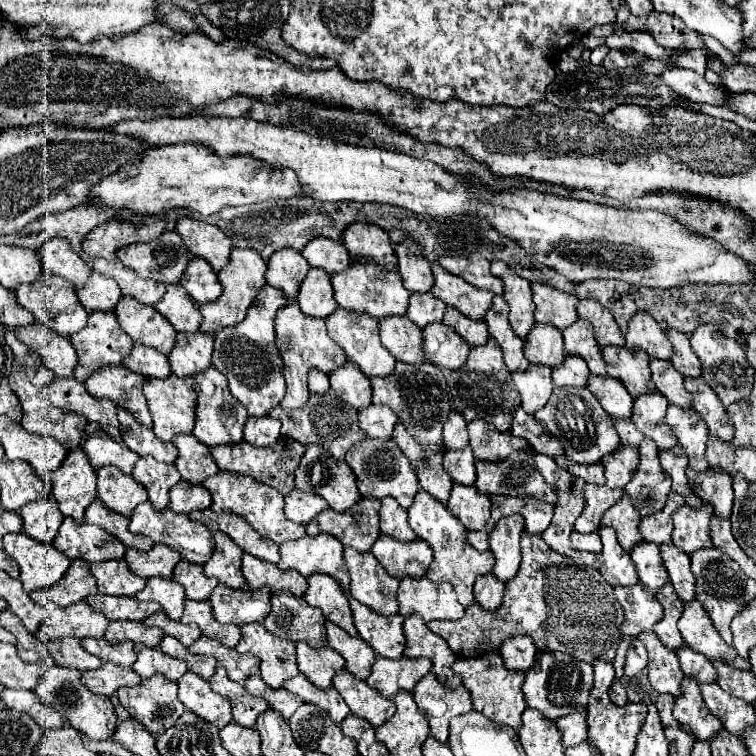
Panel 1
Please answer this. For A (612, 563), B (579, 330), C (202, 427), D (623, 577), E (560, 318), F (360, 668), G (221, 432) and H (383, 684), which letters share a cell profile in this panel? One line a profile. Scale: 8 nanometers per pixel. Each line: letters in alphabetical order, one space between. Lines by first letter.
A D
B
C G
E
F
H

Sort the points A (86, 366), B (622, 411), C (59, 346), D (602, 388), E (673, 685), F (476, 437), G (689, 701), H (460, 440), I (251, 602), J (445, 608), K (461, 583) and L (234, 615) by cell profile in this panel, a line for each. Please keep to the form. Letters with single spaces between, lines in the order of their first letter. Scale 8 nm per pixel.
A
B D
C
E
F
G
H
I L
J
K

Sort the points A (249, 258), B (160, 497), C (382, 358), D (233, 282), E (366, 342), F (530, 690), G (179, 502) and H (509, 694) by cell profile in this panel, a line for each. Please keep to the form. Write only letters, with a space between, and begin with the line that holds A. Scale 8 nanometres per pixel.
A D
B
C E
F
G
H

